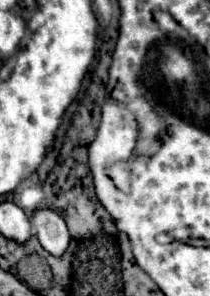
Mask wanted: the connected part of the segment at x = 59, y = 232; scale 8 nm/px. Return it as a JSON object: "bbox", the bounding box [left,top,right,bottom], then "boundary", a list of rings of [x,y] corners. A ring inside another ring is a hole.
{"bbox":[31,209,69,257],"boundary":[[[39,209],[31,217],[35,235],[39,237],[43,249],[53,257],[61,257],[69,247],[69,231],[65,221],[51,209]]]}

